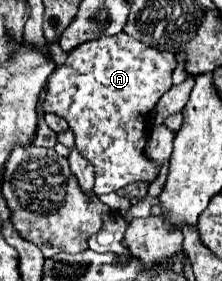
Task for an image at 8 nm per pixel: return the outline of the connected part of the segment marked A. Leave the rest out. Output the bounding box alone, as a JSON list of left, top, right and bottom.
[43,33,177,195]

